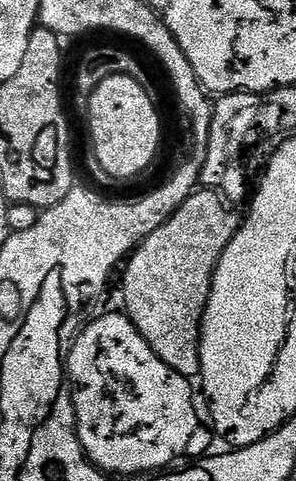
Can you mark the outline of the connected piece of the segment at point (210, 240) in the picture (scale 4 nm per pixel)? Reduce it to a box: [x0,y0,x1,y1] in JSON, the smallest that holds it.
[124,188,242,379]

